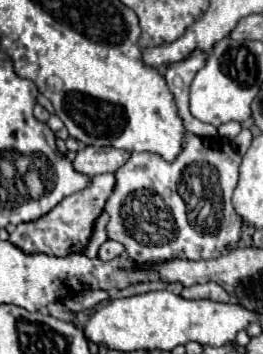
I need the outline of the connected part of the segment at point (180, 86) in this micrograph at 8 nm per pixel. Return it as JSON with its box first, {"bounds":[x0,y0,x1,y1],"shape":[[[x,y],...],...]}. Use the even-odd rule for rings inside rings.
{"bounds":[165,52,217,136],"shape":[[[193,52],[189,58],[169,66],[165,70],[165,80],[175,98],[177,114],[183,120],[185,130],[191,134],[197,134],[197,136],[217,136],[215,126],[199,126],[199,120],[193,118],[189,112],[189,86],[191,86],[195,74],[205,66],[205,58],[207,56],[203,52]]]}

